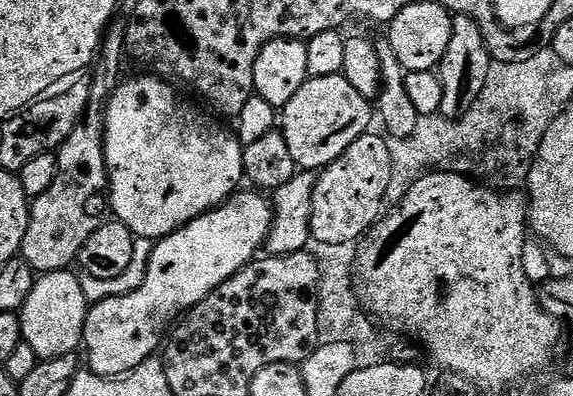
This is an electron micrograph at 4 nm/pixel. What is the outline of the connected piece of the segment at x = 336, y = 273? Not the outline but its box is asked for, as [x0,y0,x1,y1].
[308,239,393,367]

